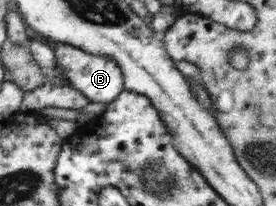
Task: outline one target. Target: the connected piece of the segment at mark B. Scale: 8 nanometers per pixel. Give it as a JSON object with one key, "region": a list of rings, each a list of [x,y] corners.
{"region":[[[51,42],[51,45],[55,49],[58,64],[64,66],[65,74],[69,77],[71,86],[85,94],[90,102],[109,104],[124,92],[125,84],[122,83],[121,68],[113,58],[91,54],[90,51],[83,50],[81,47],[66,43]]]}

